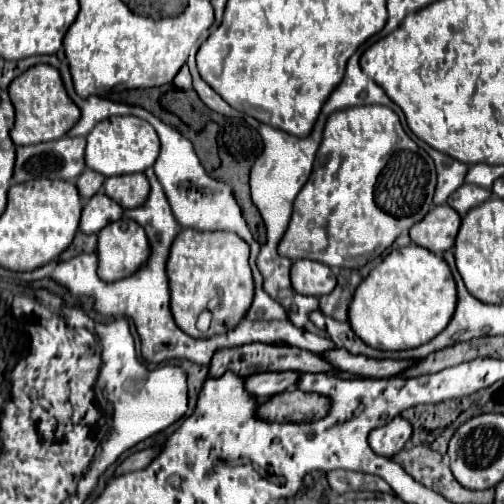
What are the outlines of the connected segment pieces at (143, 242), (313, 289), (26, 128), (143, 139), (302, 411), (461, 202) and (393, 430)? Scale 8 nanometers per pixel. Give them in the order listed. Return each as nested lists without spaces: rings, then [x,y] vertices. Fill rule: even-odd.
[[[120,218],[98,234],[98,276],[114,282],[134,274],[150,256],[148,238],[134,220]]]
[[[296,260],[290,270],[292,288],[304,296],[324,296],[336,286],[336,276],[330,268],[314,260]]]
[[[48,64],[32,66],[30,70],[22,72],[18,78],[14,78],[14,82],[10,82],[10,86],[8,86],[8,94],[10,94],[14,110],[16,110],[16,122],[14,122],[14,128],[10,130],[12,142],[16,146],[58,140],[58,138],[66,136],[66,132],[80,118],[80,110],[68,98],[58,70]]]
[[[114,116],[98,122],[94,130],[86,136],[84,162],[90,170],[100,172],[102,176],[122,176],[132,172],[144,172],[156,162],[158,152],[158,134],[146,120],[136,116]]]
[[[296,388],[274,394],[274,398],[258,404],[258,418],[266,422],[312,422],[326,416],[328,408],[328,398],[306,394]]]
[[[462,184],[462,186],[448,198],[448,204],[450,204],[460,216],[464,216],[470,208],[486,202],[490,196],[492,196],[492,192],[486,190],[486,188],[480,188],[480,186],[474,186],[474,184]]]
[[[396,416],[386,426],[374,428],[368,436],[368,444],[378,456],[392,458],[396,452],[402,450],[402,446],[408,442],[410,436],[412,436],[410,422],[404,420],[402,416]]]

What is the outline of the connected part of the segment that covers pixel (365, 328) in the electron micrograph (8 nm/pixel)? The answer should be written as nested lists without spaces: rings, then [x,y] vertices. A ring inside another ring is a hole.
[[[408,244],[392,250],[360,282],[348,310],[354,334],[378,350],[408,350],[426,344],[450,322],[456,306],[456,284],[448,264],[430,250]]]

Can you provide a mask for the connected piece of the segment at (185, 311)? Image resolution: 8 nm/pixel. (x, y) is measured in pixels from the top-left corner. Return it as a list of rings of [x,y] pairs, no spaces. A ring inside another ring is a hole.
[[[186,228],[176,236],[166,262],[166,274],[170,282],[170,310],[182,332],[194,338],[202,336],[196,328],[196,318],[202,310],[212,312],[212,322],[216,324],[210,330],[212,334],[222,332],[226,320],[232,320],[228,326],[236,326],[244,318],[254,294],[248,254],[248,244],[234,232],[198,232]]]

